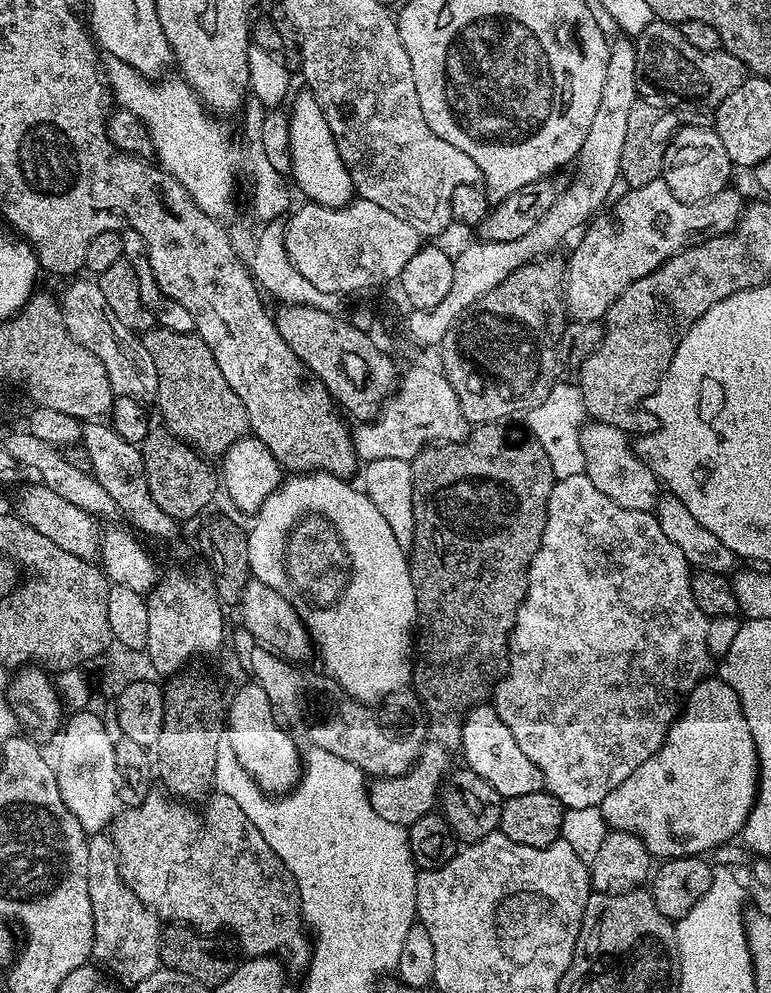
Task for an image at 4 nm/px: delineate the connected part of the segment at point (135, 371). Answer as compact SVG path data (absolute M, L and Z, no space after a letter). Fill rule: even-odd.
M76 278L65 290L60 300L60 308L64 311L66 330L82 346L86 346L106 366L106 374L112 383L116 396L129 396L141 402L155 401L158 390L158 370L154 366L154 358L150 358L150 350L146 350L143 339L130 331L118 318L114 318L114 310L106 306L99 283L95 279L80 280Z

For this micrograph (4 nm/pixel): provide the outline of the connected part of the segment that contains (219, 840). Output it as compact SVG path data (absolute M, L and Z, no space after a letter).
M149 794L141 799L138 806L125 807L110 825L110 835L120 857L120 876L126 886L130 886L130 890L134 890L140 901L161 921L183 924L209 934L221 930L232 932L231 939L245 957L276 956L280 952L288 952L286 964L289 969L307 969L310 936L300 915L298 886L282 858L270 850L270 842L258 834L258 826L246 818L246 813L238 807L234 798L213 795L207 801L208 817L203 820L192 809L195 807L171 795L163 795Z

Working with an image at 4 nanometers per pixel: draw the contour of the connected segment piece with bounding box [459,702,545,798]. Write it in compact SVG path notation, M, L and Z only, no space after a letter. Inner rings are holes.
M491 703L475 704L464 717L462 726L462 742L459 751L464 752L463 763L478 778L486 778L494 790L498 790L501 798L518 798L518 794L534 794L545 791L542 770L526 758L526 754L514 742L514 734L506 727L506 722L498 718L496 709Z

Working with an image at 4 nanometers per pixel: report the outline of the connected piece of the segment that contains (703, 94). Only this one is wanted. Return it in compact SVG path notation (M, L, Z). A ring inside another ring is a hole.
M653 19L640 36L635 37L636 66L639 75L649 80L668 100L693 104L697 110L715 110L746 78L746 69L734 54L726 51L703 52L682 38L679 27Z

